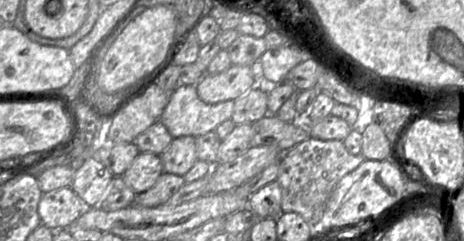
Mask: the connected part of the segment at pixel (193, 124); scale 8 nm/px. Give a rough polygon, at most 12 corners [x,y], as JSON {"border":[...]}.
{"border":[[178,85],[160,122],[173,138],[199,137],[231,119],[235,100],[209,104]]}

